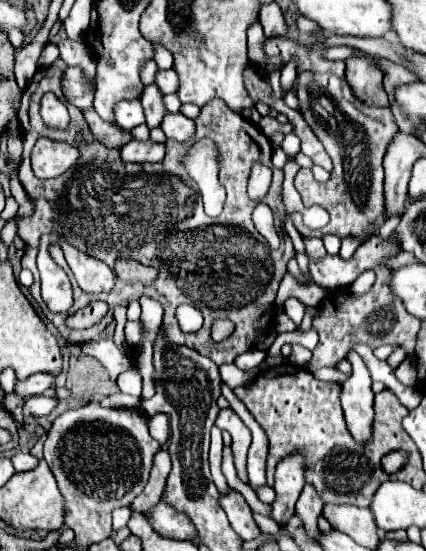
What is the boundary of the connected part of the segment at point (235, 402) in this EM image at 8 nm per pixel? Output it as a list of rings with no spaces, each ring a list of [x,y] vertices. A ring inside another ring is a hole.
[[[222,384],[222,396],[230,402],[230,408],[244,420],[244,424],[252,432],[252,446],[248,450],[248,480],[250,480],[250,486],[264,486],[266,484],[264,468],[266,468],[266,456],[268,456],[268,436],[264,434],[260,424],[252,418],[248,408],[238,400],[238,396],[226,384]]]

